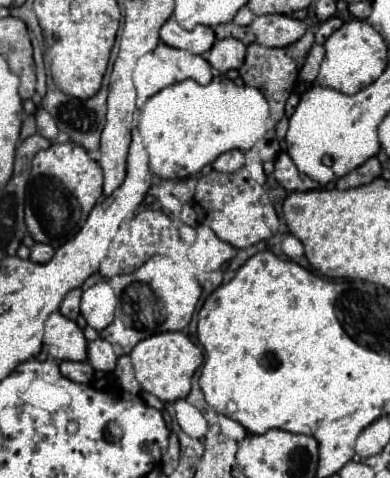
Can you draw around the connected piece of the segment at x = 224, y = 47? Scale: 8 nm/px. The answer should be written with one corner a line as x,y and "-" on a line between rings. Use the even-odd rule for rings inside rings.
234,38
216,40
214,46
204,56
212,64
212,68
216,68
220,72
228,72
232,68
238,70
246,56
246,44
242,44
242,40
234,40

